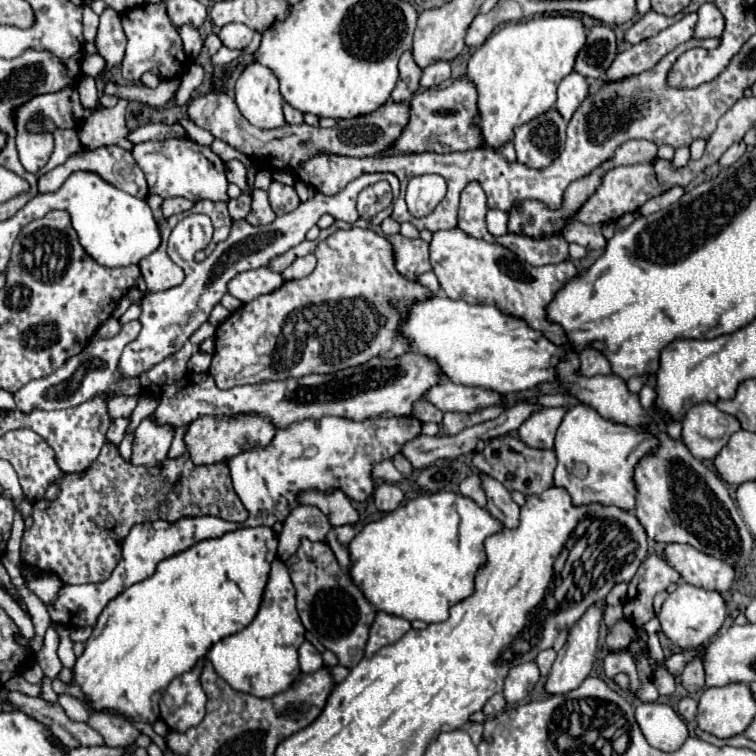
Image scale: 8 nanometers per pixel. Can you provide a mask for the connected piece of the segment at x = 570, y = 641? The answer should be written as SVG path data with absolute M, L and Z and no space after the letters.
M596 602L592 604L584 616L568 630L568 638L566 644L562 646L562 650L556 656L556 662L552 666L552 672L548 676L546 682L546 692L556 694L556 692L570 692L572 688L578 688L586 676L590 674L594 660L596 660L596 652L598 652L598 628L600 628L600 620L604 614L604 602Z

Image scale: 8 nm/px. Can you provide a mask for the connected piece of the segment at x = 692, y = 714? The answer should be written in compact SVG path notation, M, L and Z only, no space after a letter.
M682 698L682 700L678 702L678 714L680 714L686 722L694 722L694 720L696 720L696 708L698 708L698 704L696 704L696 700L692 700L692 698Z

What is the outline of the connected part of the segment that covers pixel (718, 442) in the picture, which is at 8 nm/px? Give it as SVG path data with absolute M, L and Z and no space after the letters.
M710 402L692 406L682 418L682 442L698 460L712 460L738 430L740 422Z

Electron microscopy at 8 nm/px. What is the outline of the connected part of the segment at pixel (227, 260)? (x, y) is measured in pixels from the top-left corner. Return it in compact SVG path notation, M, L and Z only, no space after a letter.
M366 172L366 174L358 176L356 180L352 180L344 190L340 190L334 196L326 196L326 194L316 190L314 196L310 200L302 202L294 212L278 216L274 222L270 222L266 226L250 226L246 220L234 222L232 230L230 230L230 236L224 242L220 242L216 246L216 250L202 262L196 262L194 258L178 258L186 278L180 286L174 286L174 288L168 288L168 290L162 290L162 292L148 292L142 298L142 302L140 302L142 304L142 314L140 314L142 330L136 336L136 340L132 340L124 346L124 352L122 352L120 362L118 362L120 376L122 378L138 378L140 374L148 372L152 366L162 362L164 358L178 352L184 346L184 342L188 340L188 336L192 336L208 320L212 308L224 296L228 280L232 276L236 276L236 272L262 268L274 256L284 254L292 246L298 246L304 240L306 232L320 220L320 216L330 214L336 220L344 220L344 222L352 224L358 216L356 214L356 198L358 198L360 190L364 190L366 186L370 186L378 180L390 182L394 198L398 198L400 182L394 174L390 174L390 172L368 174Z

